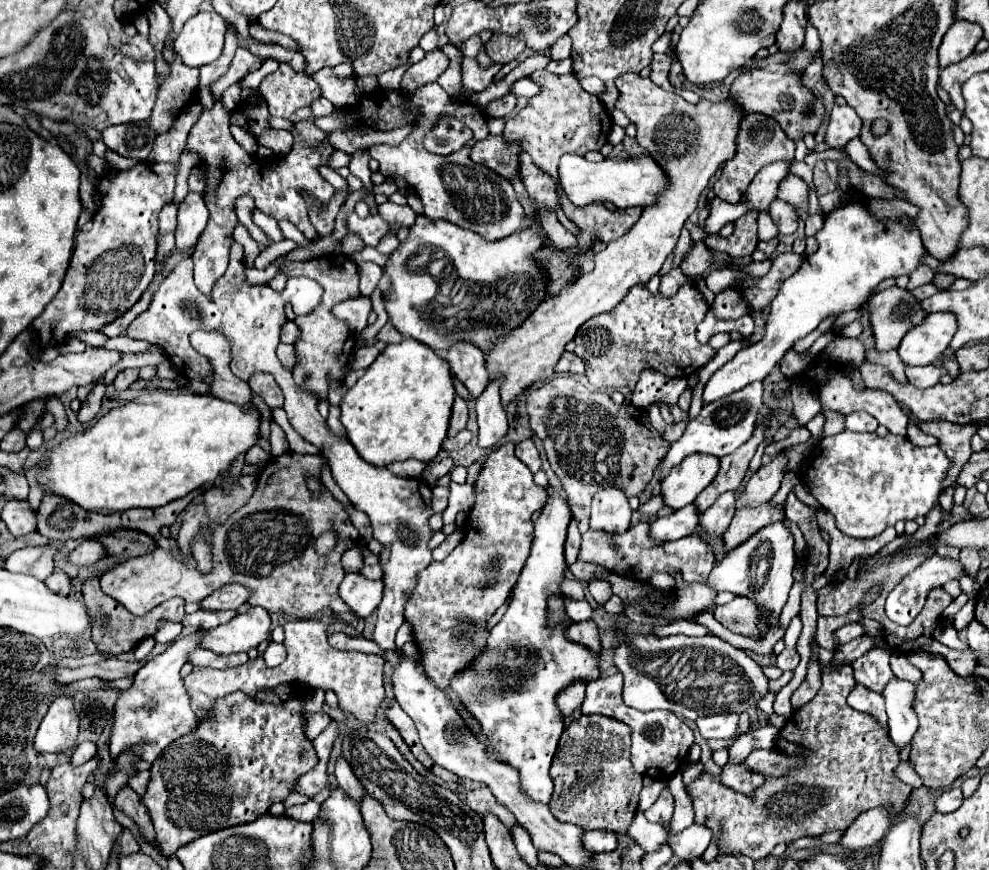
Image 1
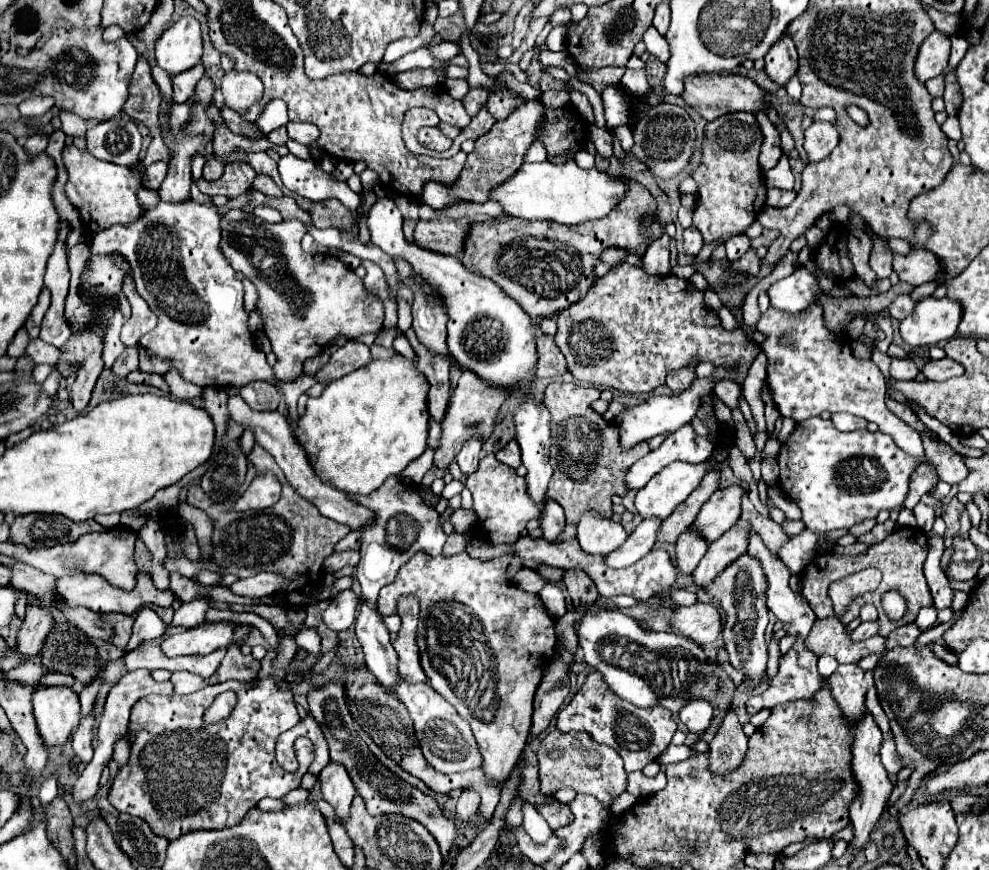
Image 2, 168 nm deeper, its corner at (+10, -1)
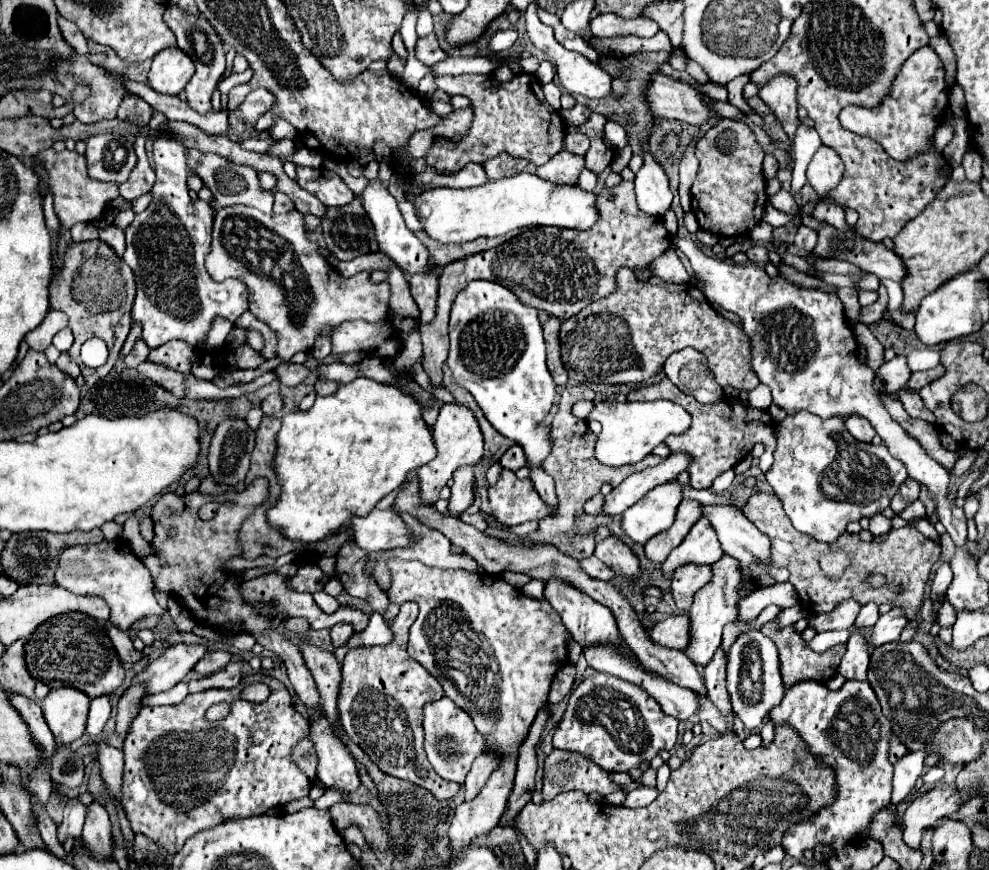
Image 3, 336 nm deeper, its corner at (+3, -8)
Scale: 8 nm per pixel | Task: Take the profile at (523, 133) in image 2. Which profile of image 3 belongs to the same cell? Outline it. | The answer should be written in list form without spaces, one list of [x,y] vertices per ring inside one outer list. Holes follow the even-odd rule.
[[[494,156],[494,160],[484,162],[484,170],[488,180],[500,180],[514,176],[516,172],[536,172],[536,164],[528,164],[526,160],[516,160],[514,156]]]

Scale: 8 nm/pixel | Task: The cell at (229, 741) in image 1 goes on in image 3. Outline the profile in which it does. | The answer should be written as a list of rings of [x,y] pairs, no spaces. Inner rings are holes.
[[[266,674],[244,676],[244,680],[232,690],[206,690],[200,694],[188,694],[176,706],[142,708],[124,740],[124,782],[120,802],[126,818],[132,824],[132,830],[148,836],[160,848],[176,854],[196,832],[214,828],[216,824],[230,818],[260,816],[270,808],[308,796],[310,782],[290,760],[292,746],[308,734],[308,728],[308,720],[292,706],[288,688],[274,676]],[[254,682],[262,682],[270,688],[268,700],[256,704],[240,698],[240,692]],[[218,702],[226,702],[230,706],[230,714],[218,722],[206,722],[206,710]]]

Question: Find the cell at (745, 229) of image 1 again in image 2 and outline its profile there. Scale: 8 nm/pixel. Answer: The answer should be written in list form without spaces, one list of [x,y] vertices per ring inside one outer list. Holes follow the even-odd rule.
[[[729,113],[705,125],[705,137],[701,143],[701,165],[693,171],[697,183],[697,207],[693,211],[693,227],[697,227],[711,243],[715,239],[729,239],[743,233],[765,207],[765,175],[759,167],[759,147],[763,135],[753,113]]]

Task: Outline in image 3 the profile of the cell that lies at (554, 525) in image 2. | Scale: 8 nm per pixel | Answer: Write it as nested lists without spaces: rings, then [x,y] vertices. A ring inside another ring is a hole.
[[[530,468],[530,480],[534,482],[536,486],[536,492],[540,494],[540,498],[552,508],[552,516],[556,516],[556,510],[558,510],[558,500],[556,500],[556,490],[554,490],[554,480],[552,476],[548,476],[542,468]]]

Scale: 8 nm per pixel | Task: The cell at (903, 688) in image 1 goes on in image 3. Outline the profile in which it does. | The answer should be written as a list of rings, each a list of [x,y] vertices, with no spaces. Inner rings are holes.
[[[910,752],[894,764],[894,792],[892,792],[892,802],[898,804],[906,798],[906,794],[914,788],[918,776],[924,770],[924,752]]]

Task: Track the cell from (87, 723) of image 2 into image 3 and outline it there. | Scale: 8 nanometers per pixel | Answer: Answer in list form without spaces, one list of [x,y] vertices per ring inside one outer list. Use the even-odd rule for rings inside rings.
[[[108,696],[94,698],[90,702],[90,714],[88,714],[88,724],[86,724],[86,734],[90,738],[98,738],[102,734],[102,728],[106,720],[110,718],[110,700]]]

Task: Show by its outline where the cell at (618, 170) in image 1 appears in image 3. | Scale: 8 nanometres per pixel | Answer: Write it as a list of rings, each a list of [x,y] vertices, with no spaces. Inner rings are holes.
[[[518,172],[510,178],[486,182],[476,188],[434,188],[416,198],[418,216],[424,222],[424,230],[444,244],[468,242],[480,236],[500,236],[510,230],[530,226],[558,226],[572,230],[592,228],[598,220],[596,194],[582,190],[578,184],[560,186],[542,180],[536,174]]]

